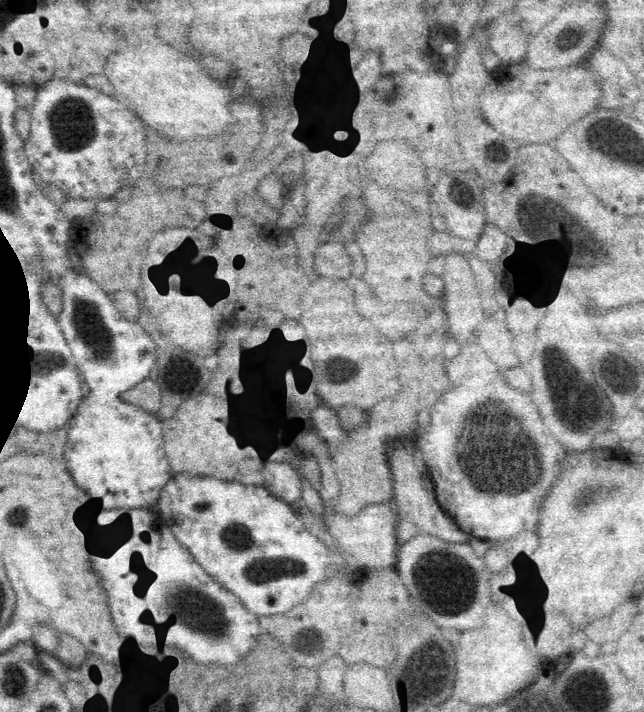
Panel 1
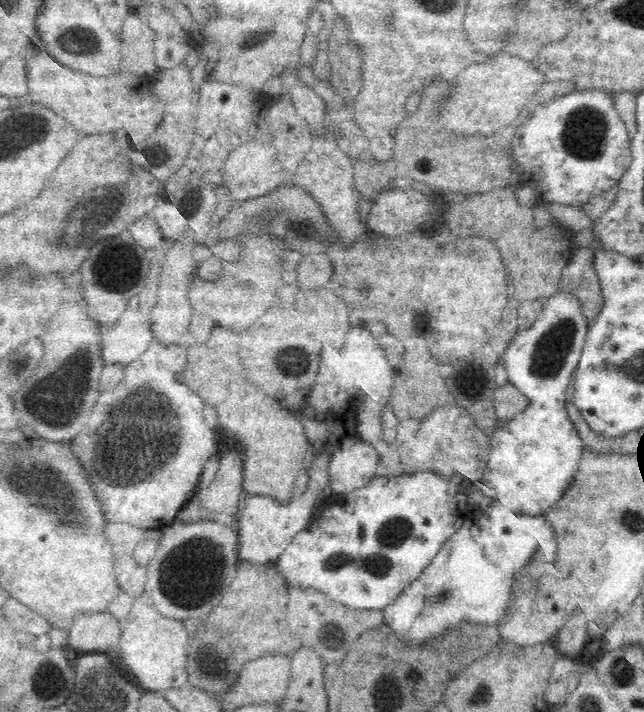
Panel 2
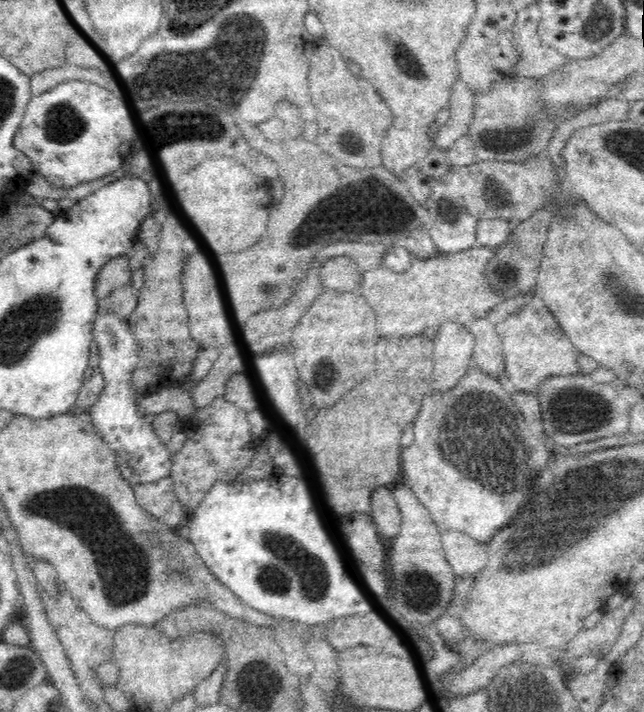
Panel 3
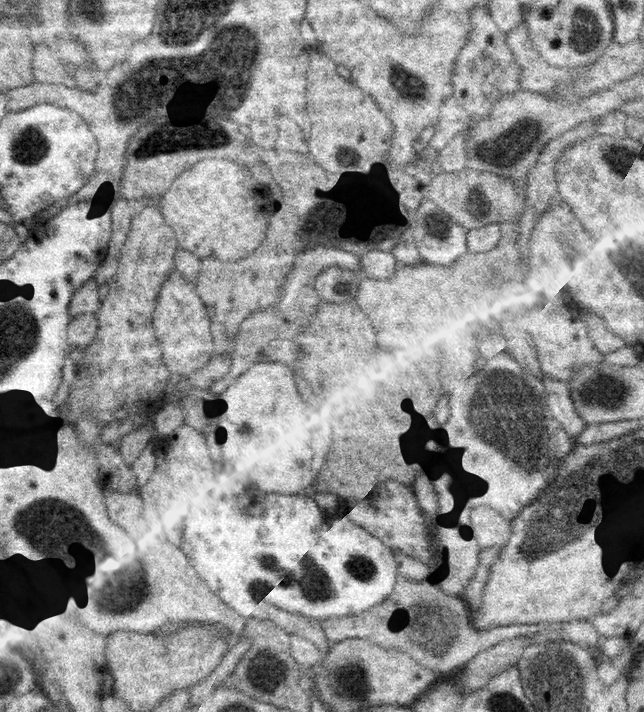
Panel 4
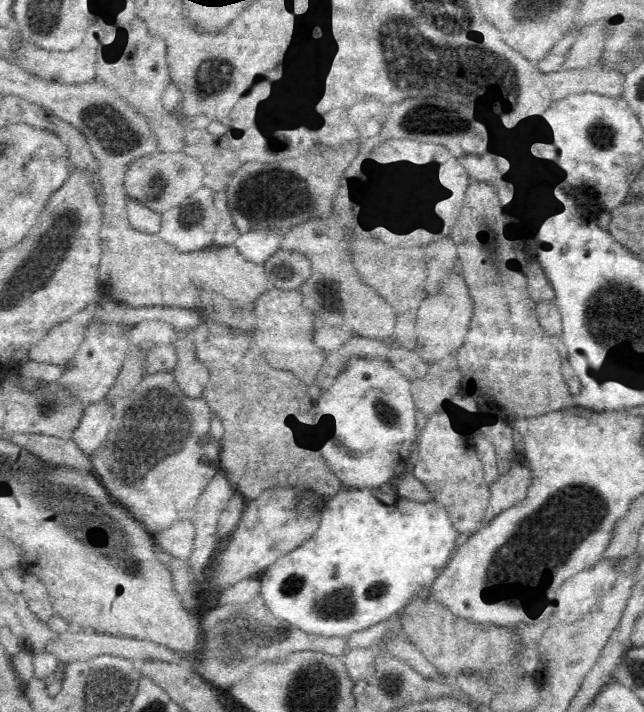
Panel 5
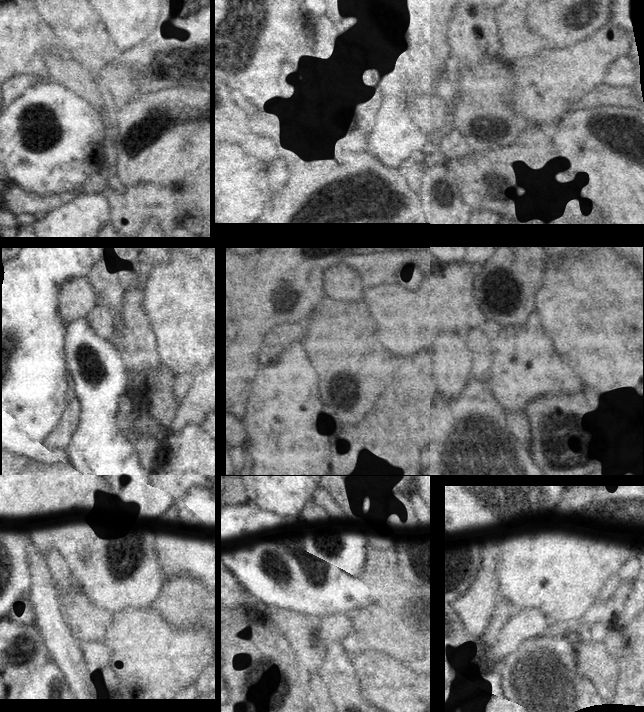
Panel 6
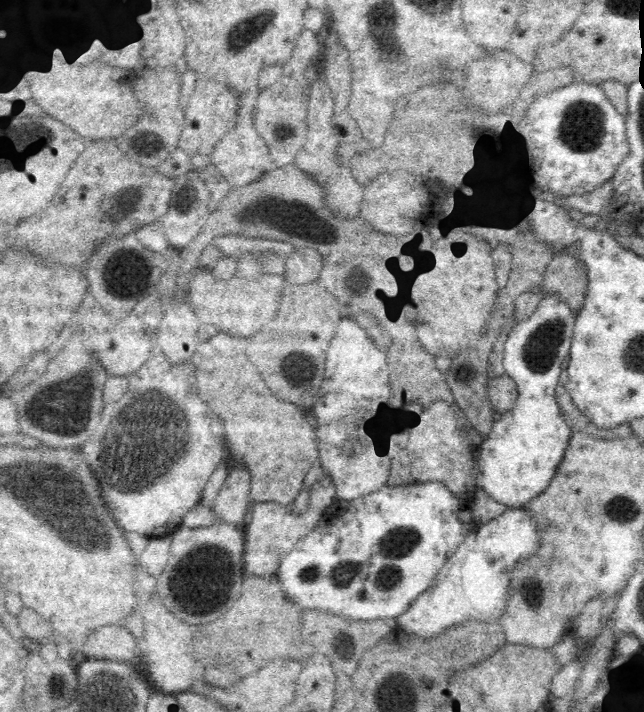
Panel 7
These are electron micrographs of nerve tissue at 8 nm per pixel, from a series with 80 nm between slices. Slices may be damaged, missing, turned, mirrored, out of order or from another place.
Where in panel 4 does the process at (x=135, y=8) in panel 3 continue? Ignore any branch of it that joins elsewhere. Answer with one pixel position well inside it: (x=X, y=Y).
(x=114, y=5)

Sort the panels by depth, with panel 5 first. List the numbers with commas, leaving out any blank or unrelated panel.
5, 4, 3, 6, 7, 2, 1

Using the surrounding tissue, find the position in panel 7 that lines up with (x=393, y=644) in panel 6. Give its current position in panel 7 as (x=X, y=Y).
(x=268, y=649)

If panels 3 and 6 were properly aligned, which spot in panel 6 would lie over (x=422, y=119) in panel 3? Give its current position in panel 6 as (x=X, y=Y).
(x=417, y=102)

